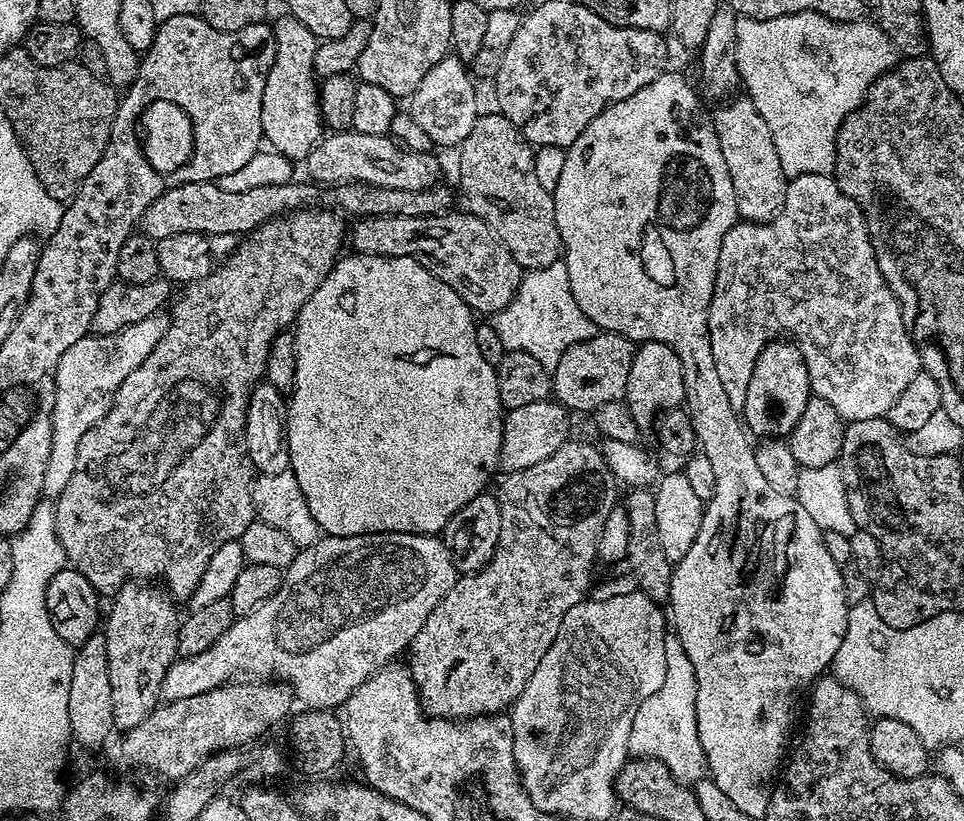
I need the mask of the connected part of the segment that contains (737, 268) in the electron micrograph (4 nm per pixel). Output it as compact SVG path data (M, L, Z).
M802 174L791 177L788 181L786 198L779 214L772 217L771 220L763 222L737 222L726 234L726 238L722 238L722 250L718 254L718 270L714 282L714 294L708 311L708 329L710 330L710 350L714 350L714 362L718 365L718 375L723 389L726 390L730 406L737 410L743 409L746 402L746 389L750 386L750 374L754 374L758 354L762 354L762 350L768 343L784 333L794 338L795 343L799 344L802 350L804 361L808 367L808 377L812 383L812 396L830 402L830 406L834 406L834 410L838 410L838 414L846 422L879 420L887 417L890 406L898 400L898 394L902 394L902 390L906 390L906 386L910 386L910 382L914 382L914 378L922 370L920 352L912 340L912 333L906 323L906 316L904 320L904 312L900 308L903 308L901 301L896 299L890 286L882 278L882 270L878 270L878 262L872 249L868 224L864 220L863 210L845 192L840 190L831 175Z

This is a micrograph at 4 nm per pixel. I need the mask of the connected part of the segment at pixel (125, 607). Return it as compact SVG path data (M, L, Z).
M129 582L115 593L112 609L107 609L102 635L108 651L108 669L114 706L113 725L127 730L138 726L161 703L160 684L166 670L178 658L178 636L182 621L173 597L152 582Z

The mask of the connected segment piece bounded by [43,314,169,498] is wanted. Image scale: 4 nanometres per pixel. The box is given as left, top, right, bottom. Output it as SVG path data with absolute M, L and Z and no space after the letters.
M157 314L134 326L126 326L109 336L89 334L74 342L74 346L70 346L70 350L62 354L56 371L56 401L52 410L52 449L44 474L45 497L55 498L62 494L62 490L66 490L66 482L70 482L70 474L74 474L74 462L78 458L78 442L82 442L82 434L86 434L86 430L93 428L108 413L122 382L131 372L138 370L138 366L144 364L144 359L152 353L154 346L168 329L168 321L167 315Z

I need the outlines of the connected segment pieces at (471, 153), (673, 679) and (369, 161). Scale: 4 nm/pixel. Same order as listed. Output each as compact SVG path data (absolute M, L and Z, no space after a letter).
M492 110L489 116L484 114L477 115L474 122L474 130L470 130L470 134L466 134L466 138L458 145L460 152L460 188L464 191L464 200L467 211L472 212L476 216L483 218L487 224L496 232L496 237L506 246L506 250L510 250L510 254L514 258L514 262L518 262L521 269L531 270L534 268L545 268L550 266L556 260L561 259L562 245L560 235L558 234L558 222L554 218L554 202L552 201L552 193L542 190L542 185L538 183L538 178L534 175L534 158L536 153L533 145L528 143L528 139L522 135L514 126L514 122L510 122L510 118L501 116L499 111Z
M665 635L666 642L666 682L662 690L650 694L638 706L634 722L630 726L629 753L633 757L657 760L666 766L666 770L681 784L695 785L697 780L705 779L708 772L706 754L698 738L696 721L696 679L694 666L682 650L675 635Z
M351 130L332 132L310 150L306 158L307 179L323 186L332 186L337 182L363 182L374 188L394 190L426 190L434 187L441 179L439 162L428 152L412 150L391 135L362 134Z

